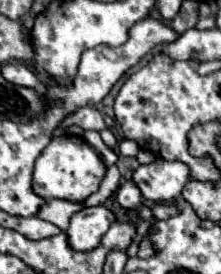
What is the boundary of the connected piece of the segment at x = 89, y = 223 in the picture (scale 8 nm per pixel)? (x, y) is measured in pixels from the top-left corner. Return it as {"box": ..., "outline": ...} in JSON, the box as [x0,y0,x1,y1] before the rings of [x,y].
{"box":[66,206,114,252],"outline":[[[106,206],[82,208],[70,218],[70,228],[66,230],[70,248],[76,252],[94,250],[112,222],[114,214]]]}

